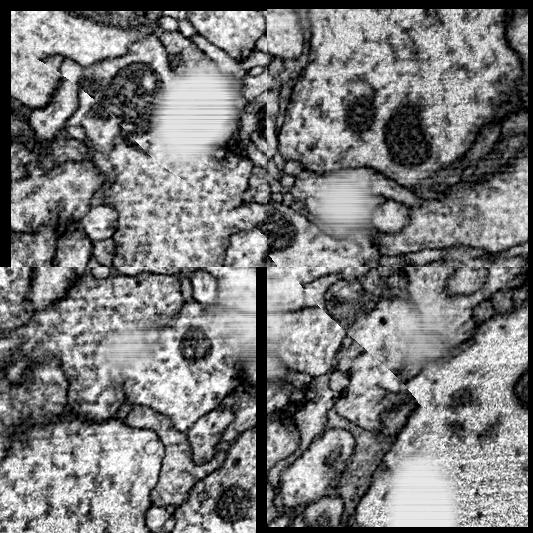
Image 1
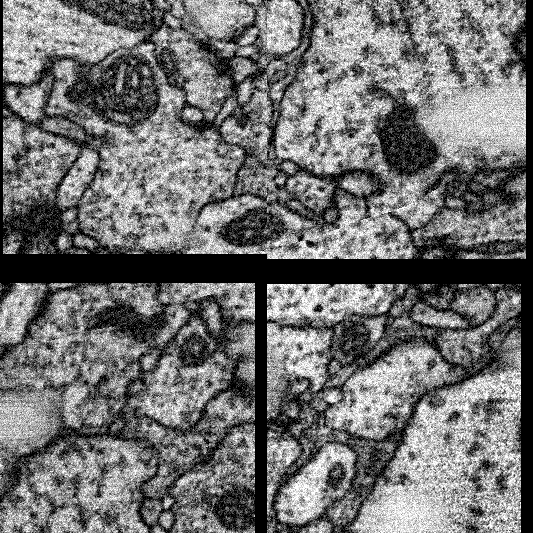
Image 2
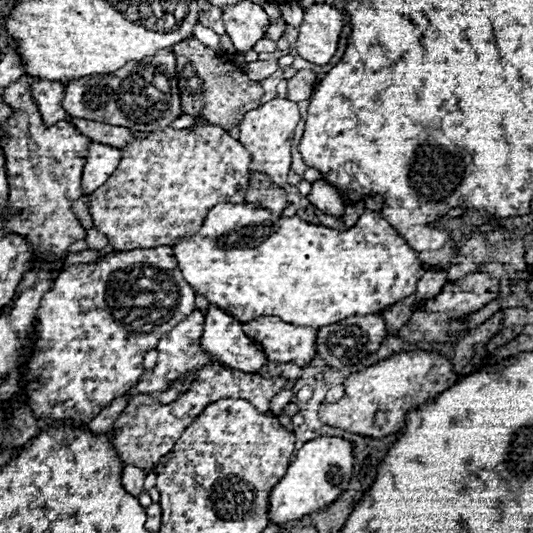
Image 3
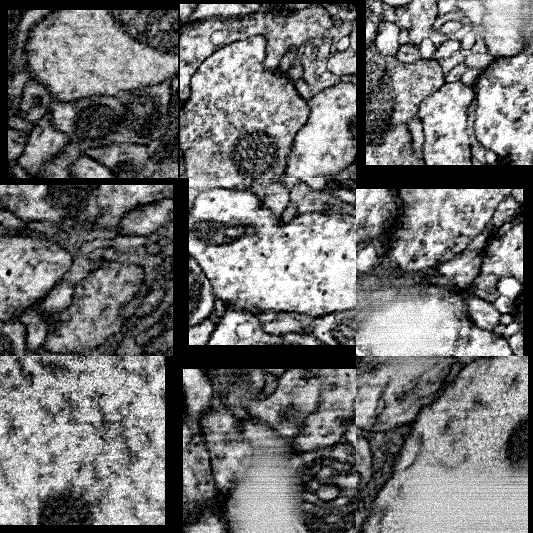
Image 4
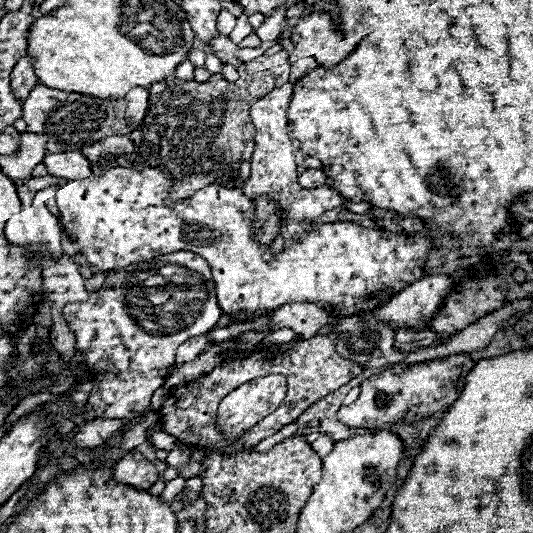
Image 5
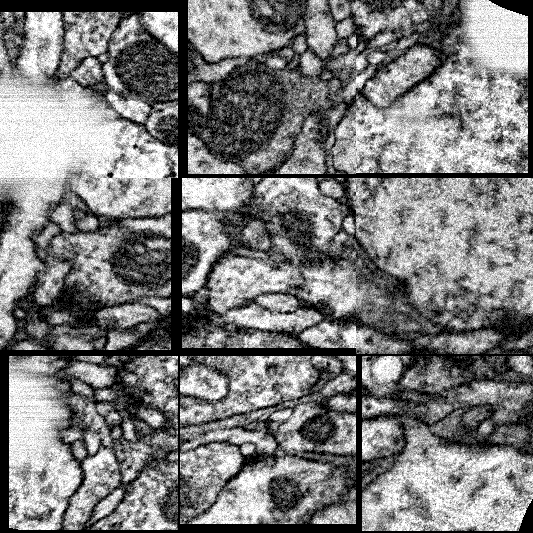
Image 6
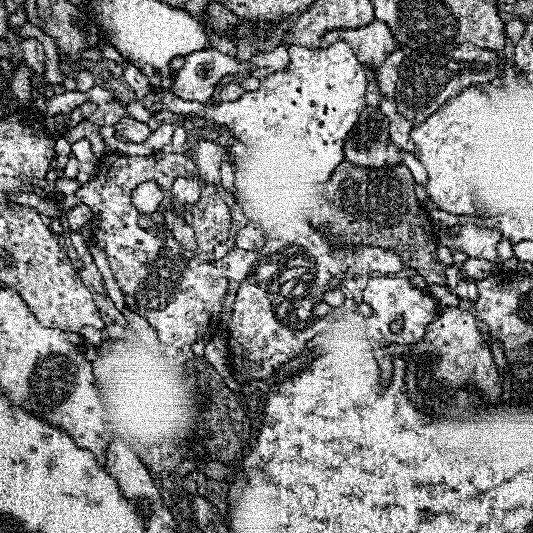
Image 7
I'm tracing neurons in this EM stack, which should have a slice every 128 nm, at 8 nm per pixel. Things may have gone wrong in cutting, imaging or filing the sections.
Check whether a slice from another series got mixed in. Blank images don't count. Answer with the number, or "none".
none

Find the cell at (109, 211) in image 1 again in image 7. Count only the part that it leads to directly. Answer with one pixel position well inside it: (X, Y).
(386, 77)

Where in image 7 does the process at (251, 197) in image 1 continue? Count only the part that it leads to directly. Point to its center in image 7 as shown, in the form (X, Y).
(251, 238)

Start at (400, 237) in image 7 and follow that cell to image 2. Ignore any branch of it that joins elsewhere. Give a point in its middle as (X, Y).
(206, 80)

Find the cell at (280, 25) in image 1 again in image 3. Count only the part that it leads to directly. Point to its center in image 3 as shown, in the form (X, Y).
(321, 30)

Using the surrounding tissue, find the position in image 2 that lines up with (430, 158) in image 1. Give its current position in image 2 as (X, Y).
(427, 155)

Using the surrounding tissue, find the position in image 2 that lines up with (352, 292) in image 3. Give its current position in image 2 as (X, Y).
(351, 300)

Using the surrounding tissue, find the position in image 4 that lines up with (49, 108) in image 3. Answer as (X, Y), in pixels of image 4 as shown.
(48, 132)

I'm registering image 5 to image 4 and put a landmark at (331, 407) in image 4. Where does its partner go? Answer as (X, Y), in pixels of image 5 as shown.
(160, 210)

